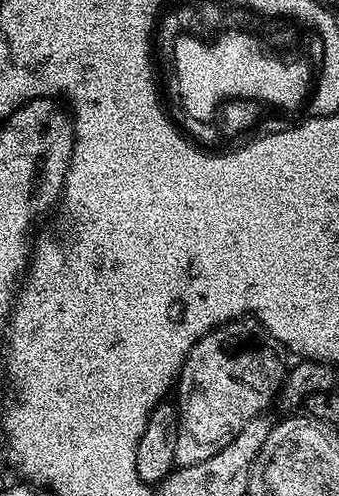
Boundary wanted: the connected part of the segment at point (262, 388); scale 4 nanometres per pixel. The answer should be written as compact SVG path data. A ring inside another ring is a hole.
M249 315L239 317L226 325L211 329L194 344L192 351L186 356L182 371L176 382L176 408L178 411L178 434L176 435L176 462L179 466L200 463L204 459L212 459L218 451L228 447L240 431L252 418L265 414L270 400L275 400L286 380L288 364L284 358L284 350L280 342L266 328Z

